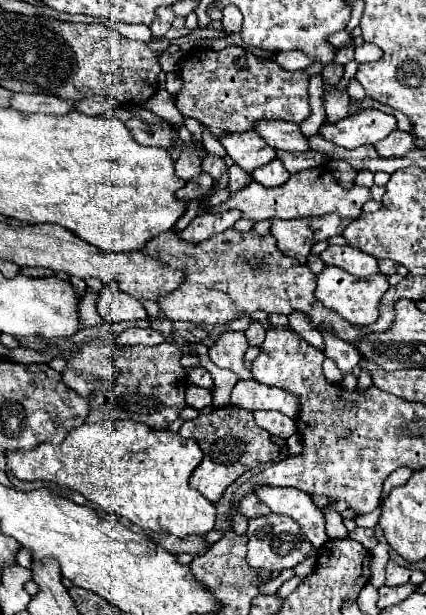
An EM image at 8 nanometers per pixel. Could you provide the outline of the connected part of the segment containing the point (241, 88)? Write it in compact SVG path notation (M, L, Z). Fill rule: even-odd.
M224 47L220 51L212 49L192 49L180 67L182 89L176 95L176 107L184 117L192 117L202 123L214 139L222 139L226 133L252 131L258 121L294 121L302 123L310 115L308 105L308 73L286 71L272 59L260 59L242 47Z

